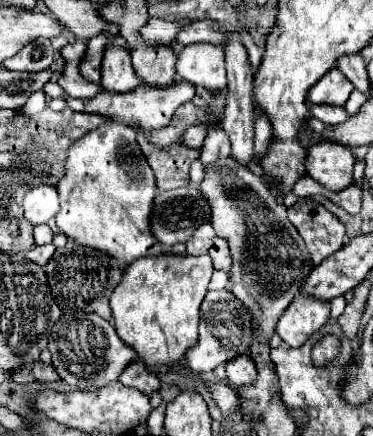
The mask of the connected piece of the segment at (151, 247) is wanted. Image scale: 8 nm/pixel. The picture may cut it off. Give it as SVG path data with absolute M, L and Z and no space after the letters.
M107 121L77 139L67 151L65 175L57 183L57 191L61 209L55 223L75 243L113 255L121 267L143 255L165 253L149 231L155 177L137 145L133 127Z

